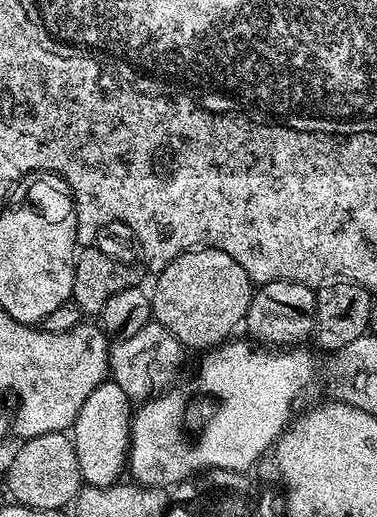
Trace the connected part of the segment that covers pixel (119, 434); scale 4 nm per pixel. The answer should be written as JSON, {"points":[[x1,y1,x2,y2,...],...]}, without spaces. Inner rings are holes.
{"points":[[102,382,93,388,93,392,89,392,89,400,81,404,81,412,77,412,75,425,69,431,71,443,77,452,77,464,86,485,113,486,122,479,119,477,125,474,129,466,132,417,132,399,121,392,116,382]]}

